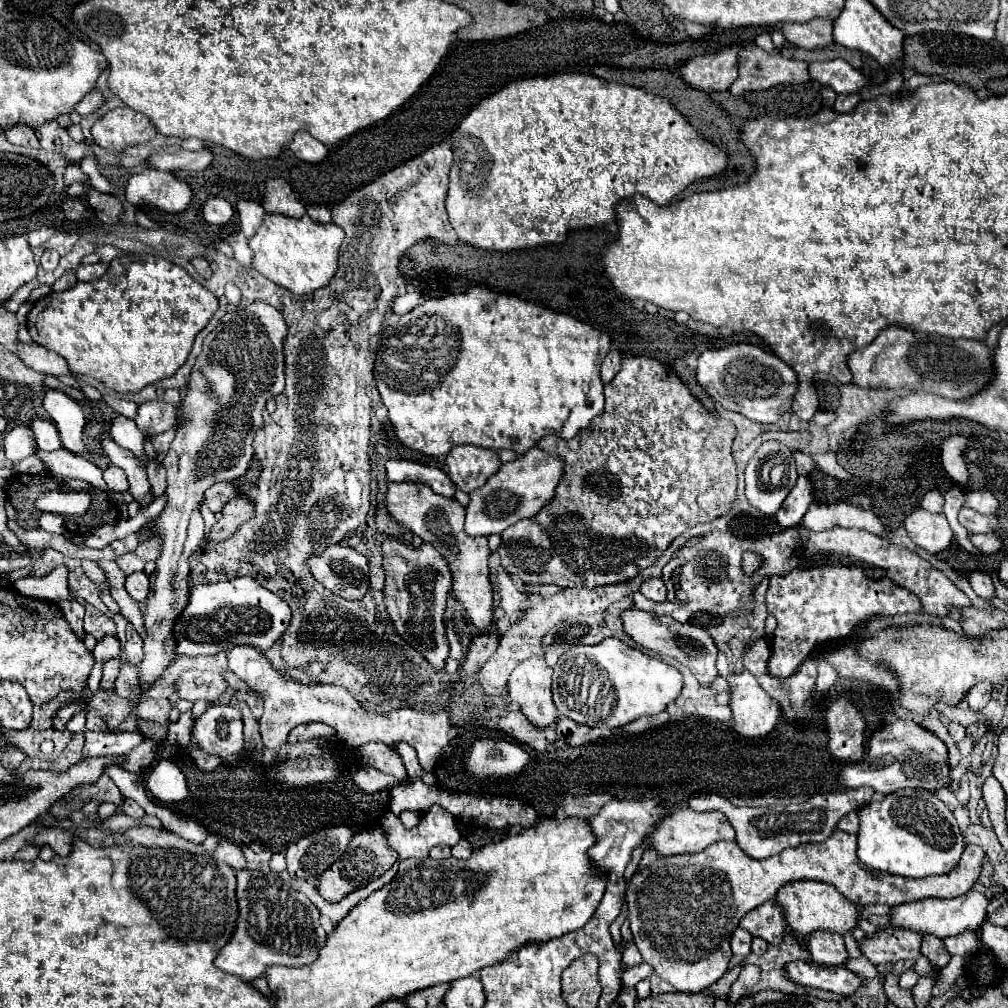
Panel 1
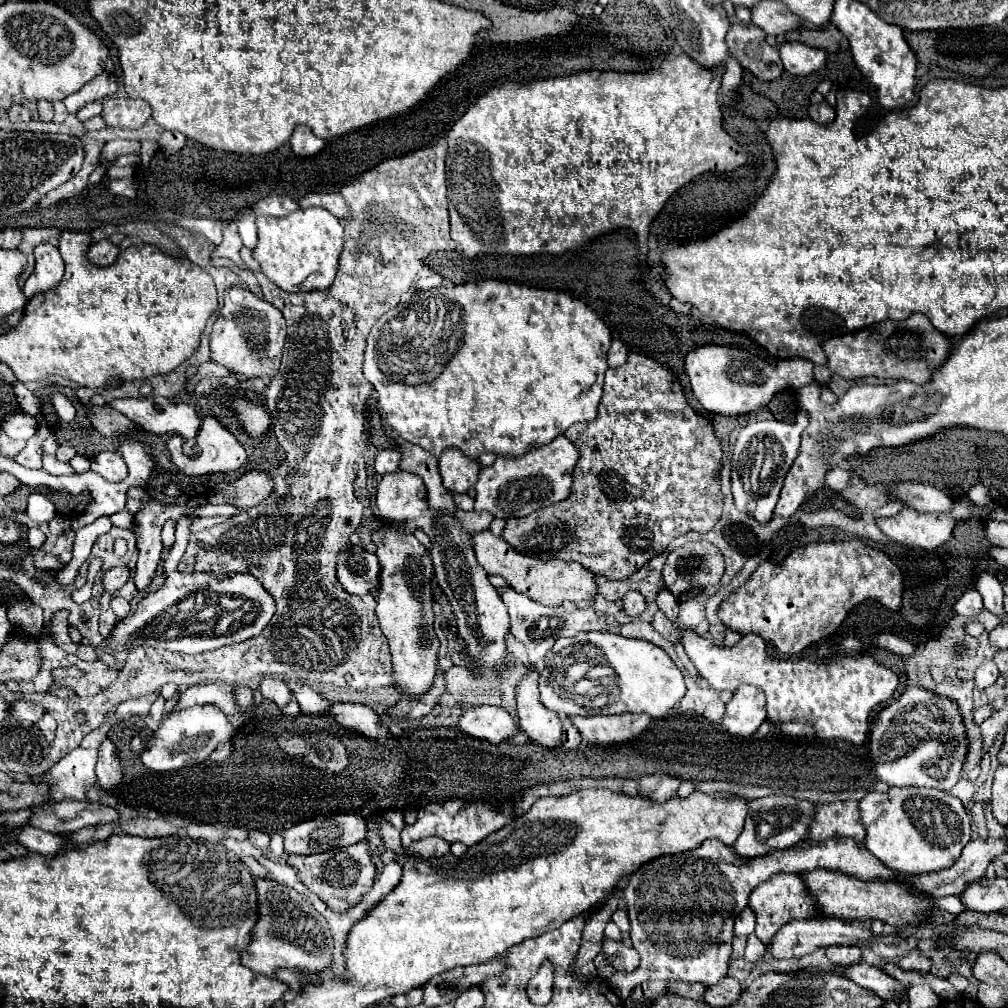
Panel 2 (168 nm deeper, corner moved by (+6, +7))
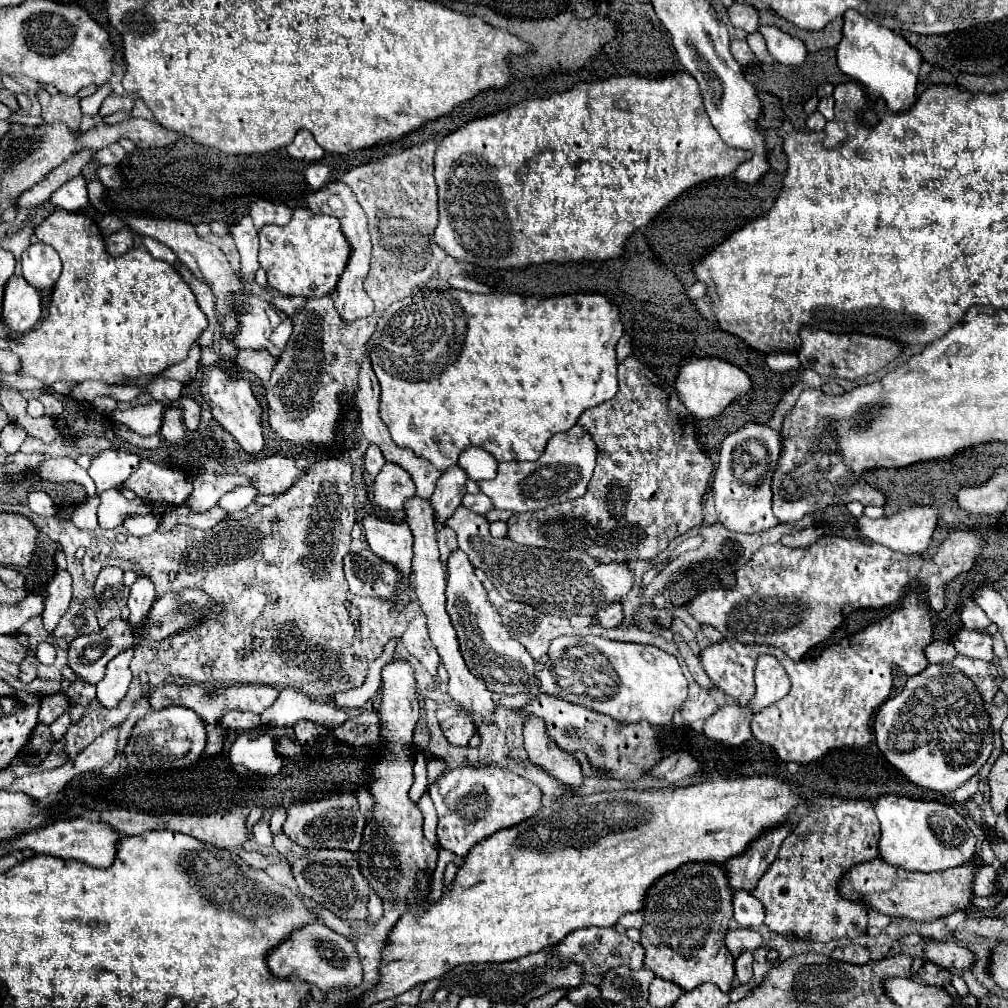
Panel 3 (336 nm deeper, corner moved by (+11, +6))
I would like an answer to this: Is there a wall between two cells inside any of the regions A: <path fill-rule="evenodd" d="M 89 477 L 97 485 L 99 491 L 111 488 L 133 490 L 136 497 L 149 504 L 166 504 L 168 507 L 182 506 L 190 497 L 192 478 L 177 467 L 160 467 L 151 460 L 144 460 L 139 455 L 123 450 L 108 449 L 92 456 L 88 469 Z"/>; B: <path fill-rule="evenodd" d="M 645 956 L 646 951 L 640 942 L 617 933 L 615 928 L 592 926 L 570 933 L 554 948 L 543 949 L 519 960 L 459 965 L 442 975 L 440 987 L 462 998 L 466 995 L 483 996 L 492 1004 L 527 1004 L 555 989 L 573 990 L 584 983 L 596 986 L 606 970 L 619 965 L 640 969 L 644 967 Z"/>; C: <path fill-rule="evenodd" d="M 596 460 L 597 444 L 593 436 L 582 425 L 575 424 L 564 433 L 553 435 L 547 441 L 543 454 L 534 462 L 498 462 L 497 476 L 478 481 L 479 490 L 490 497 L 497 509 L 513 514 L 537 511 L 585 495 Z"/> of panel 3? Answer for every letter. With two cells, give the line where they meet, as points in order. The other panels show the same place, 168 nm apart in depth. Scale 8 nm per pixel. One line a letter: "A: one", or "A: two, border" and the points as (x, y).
A: two, border (142, 459), (138, 467), (117, 487)
B: two, border (551, 949), (559, 956), (575, 960), (584, 970), (585, 982)
C: one

